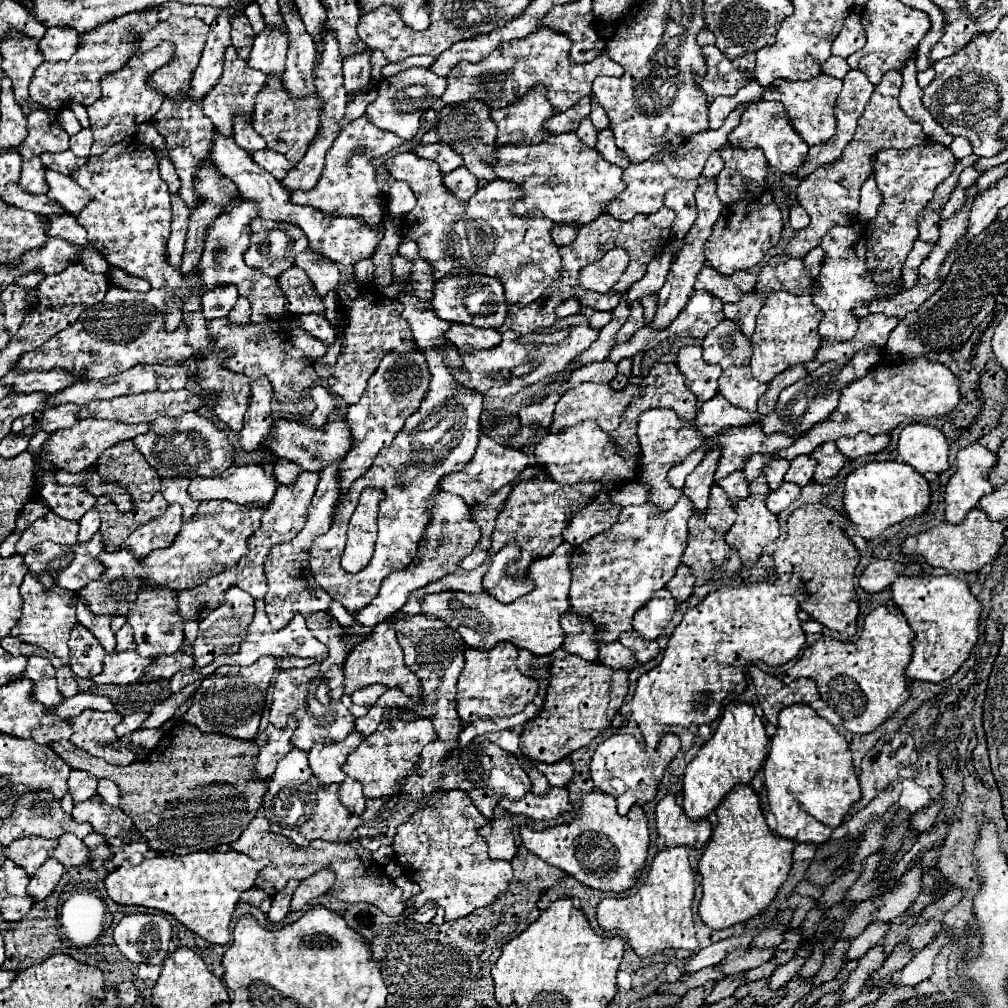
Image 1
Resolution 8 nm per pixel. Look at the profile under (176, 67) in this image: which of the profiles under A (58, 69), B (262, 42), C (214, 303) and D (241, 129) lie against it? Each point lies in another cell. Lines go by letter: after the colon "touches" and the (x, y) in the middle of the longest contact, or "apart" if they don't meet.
A: touches (146, 33)
B: apart
C: apart
D: apart

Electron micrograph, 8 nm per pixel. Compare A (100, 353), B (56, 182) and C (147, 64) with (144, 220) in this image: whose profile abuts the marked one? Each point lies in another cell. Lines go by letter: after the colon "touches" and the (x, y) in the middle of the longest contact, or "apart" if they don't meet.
A: touches (167, 309)
B: touches (83, 189)
C: touches (111, 146)

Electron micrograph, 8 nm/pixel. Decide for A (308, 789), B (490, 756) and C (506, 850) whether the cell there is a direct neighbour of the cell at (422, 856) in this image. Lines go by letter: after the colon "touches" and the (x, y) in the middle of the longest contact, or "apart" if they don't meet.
A: apart
B: touches (435, 792)
C: touches (487, 844)

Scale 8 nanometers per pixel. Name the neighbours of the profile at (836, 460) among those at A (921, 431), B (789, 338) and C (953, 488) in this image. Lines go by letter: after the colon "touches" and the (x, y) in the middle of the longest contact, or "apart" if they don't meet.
A: apart
B: apart
C: apart

